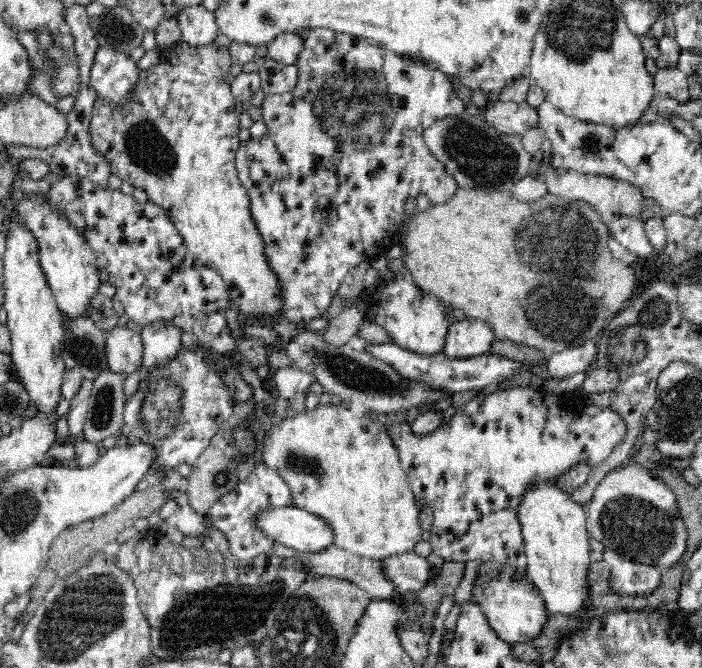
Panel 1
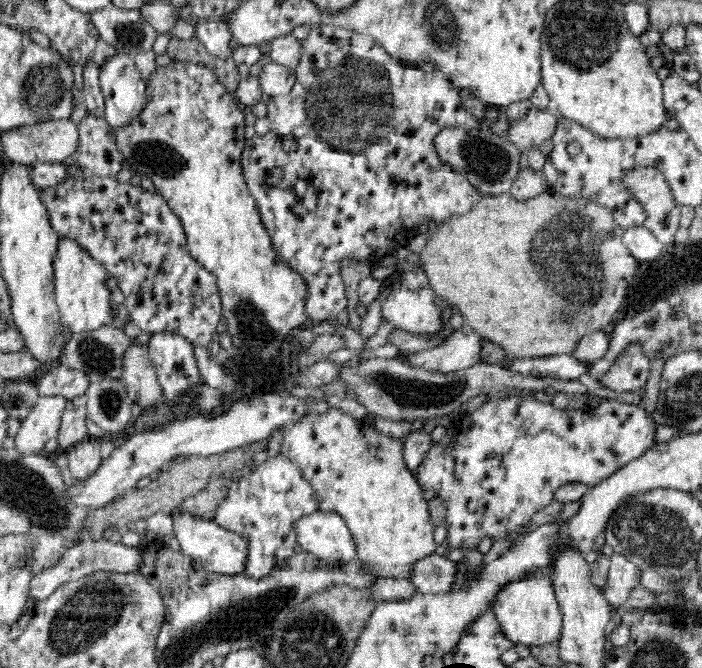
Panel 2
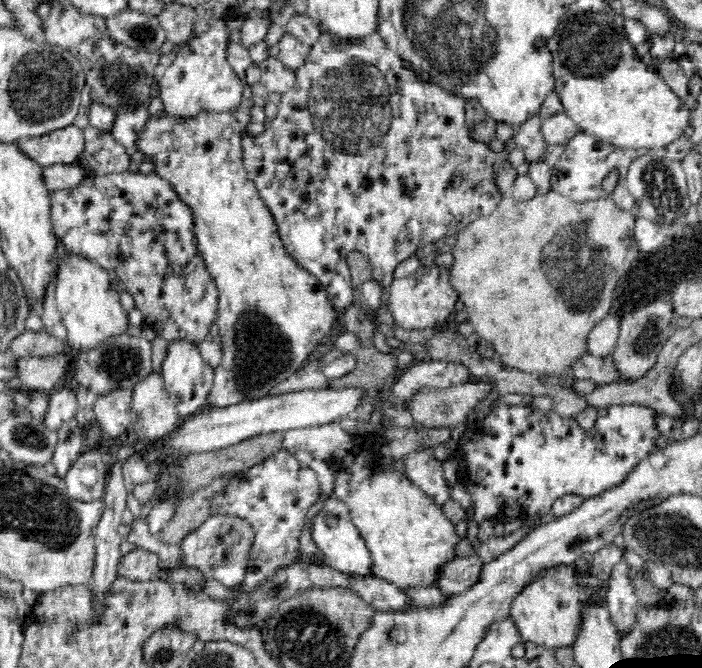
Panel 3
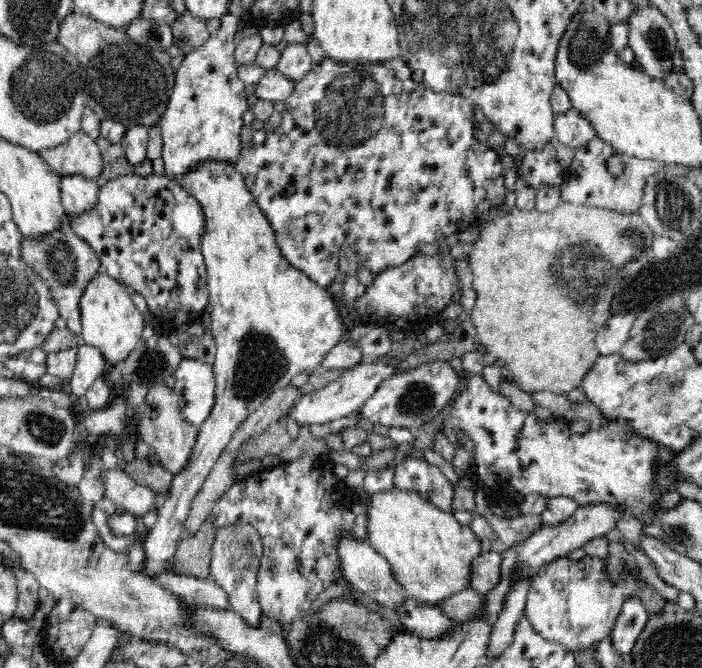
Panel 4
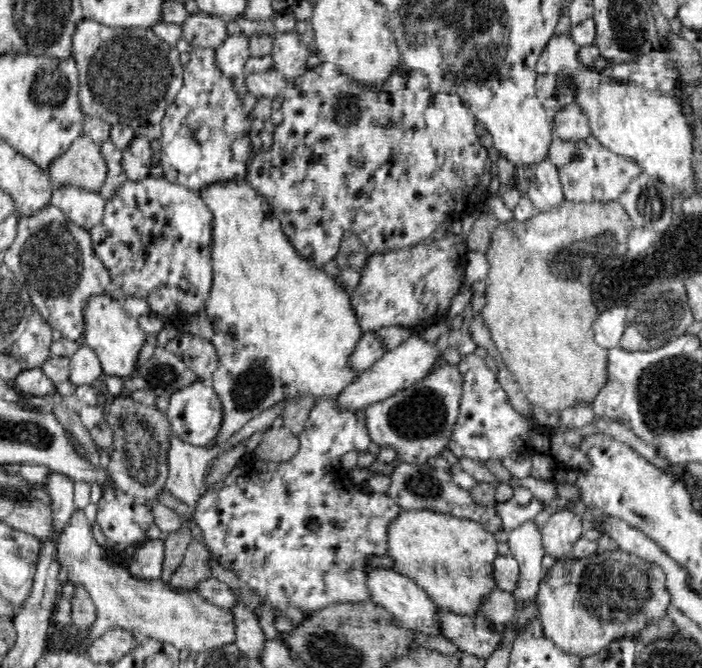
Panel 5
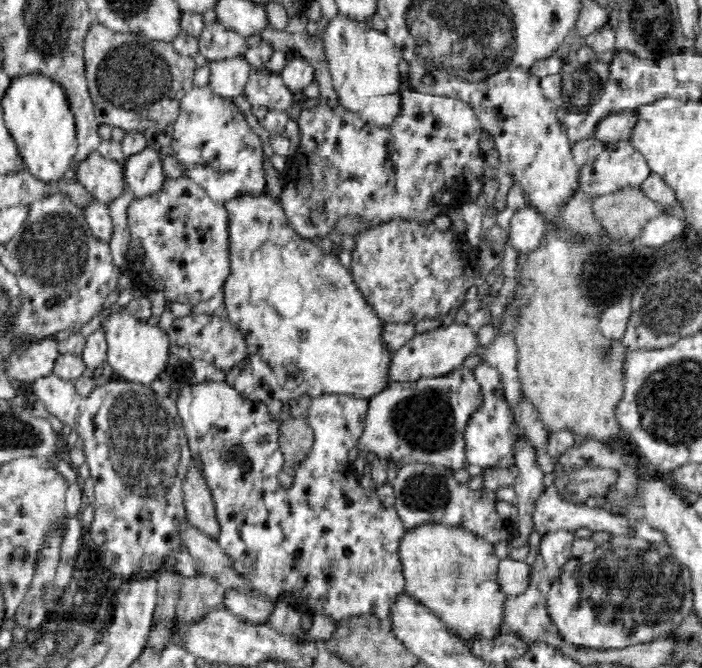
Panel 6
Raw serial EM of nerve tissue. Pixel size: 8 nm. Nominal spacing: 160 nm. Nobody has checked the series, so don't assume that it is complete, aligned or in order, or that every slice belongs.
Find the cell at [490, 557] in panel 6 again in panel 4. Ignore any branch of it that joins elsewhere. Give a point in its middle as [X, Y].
[431, 552]

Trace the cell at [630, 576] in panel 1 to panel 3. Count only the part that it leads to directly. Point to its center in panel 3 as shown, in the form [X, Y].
[623, 604]

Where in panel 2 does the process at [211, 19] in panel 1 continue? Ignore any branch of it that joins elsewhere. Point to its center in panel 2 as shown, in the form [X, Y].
[217, 37]

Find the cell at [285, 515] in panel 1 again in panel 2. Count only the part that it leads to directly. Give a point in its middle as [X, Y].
[324, 535]

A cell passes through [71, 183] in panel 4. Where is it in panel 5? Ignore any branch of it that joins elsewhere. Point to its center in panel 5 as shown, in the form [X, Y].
[86, 209]

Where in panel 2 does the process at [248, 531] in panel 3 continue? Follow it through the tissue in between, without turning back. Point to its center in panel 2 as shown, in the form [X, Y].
[216, 550]

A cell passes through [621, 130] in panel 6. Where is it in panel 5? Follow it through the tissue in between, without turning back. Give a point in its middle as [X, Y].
[573, 124]

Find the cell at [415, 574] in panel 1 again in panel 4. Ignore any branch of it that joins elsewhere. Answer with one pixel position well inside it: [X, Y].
[487, 574]

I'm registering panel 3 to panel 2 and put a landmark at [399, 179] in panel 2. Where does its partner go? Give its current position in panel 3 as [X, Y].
[403, 183]

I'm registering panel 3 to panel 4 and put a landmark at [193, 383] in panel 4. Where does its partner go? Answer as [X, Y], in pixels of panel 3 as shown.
[191, 385]

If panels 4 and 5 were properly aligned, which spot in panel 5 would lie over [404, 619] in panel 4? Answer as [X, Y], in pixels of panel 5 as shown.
[409, 611]

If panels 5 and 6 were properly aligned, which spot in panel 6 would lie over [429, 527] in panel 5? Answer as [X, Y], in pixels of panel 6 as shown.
[422, 527]

